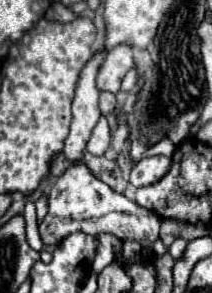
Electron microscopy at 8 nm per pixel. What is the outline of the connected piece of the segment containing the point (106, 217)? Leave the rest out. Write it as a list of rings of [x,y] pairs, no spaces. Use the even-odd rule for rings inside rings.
[[[77,162],[55,180],[49,192],[49,212],[39,226],[39,234],[45,246],[55,246],[73,232],[85,232],[91,236],[109,232],[119,240],[135,240],[143,246],[151,246],[159,238],[159,226],[161,218],[153,214],[153,210],[145,210],[127,196],[113,192],[105,182],[97,180],[83,162]]]

